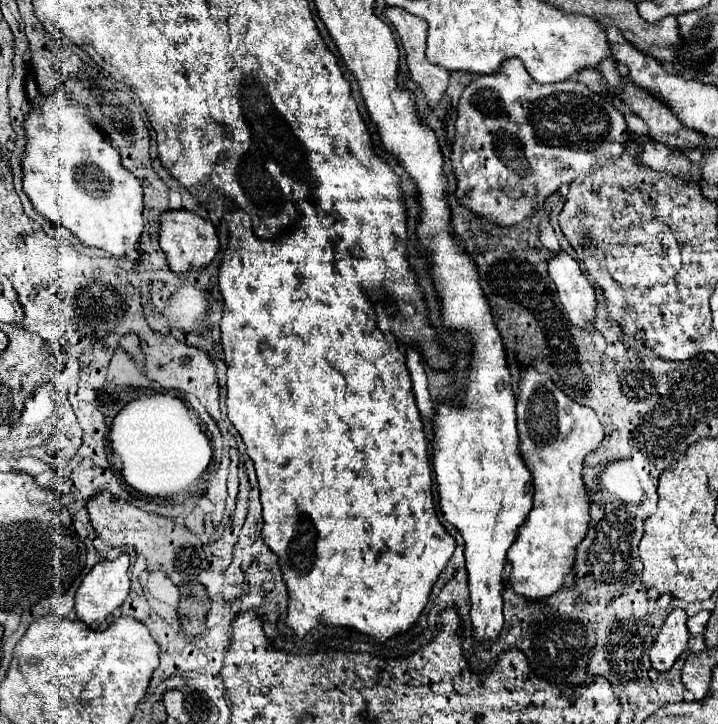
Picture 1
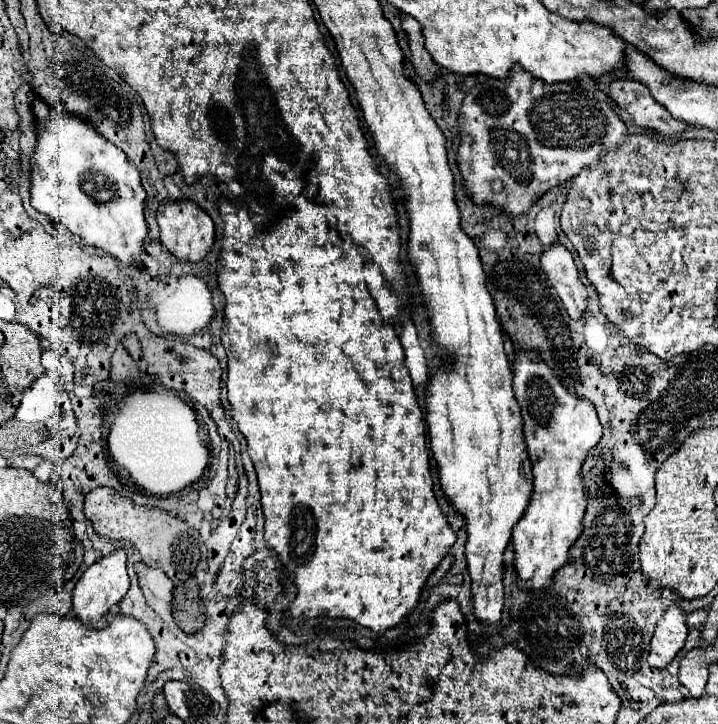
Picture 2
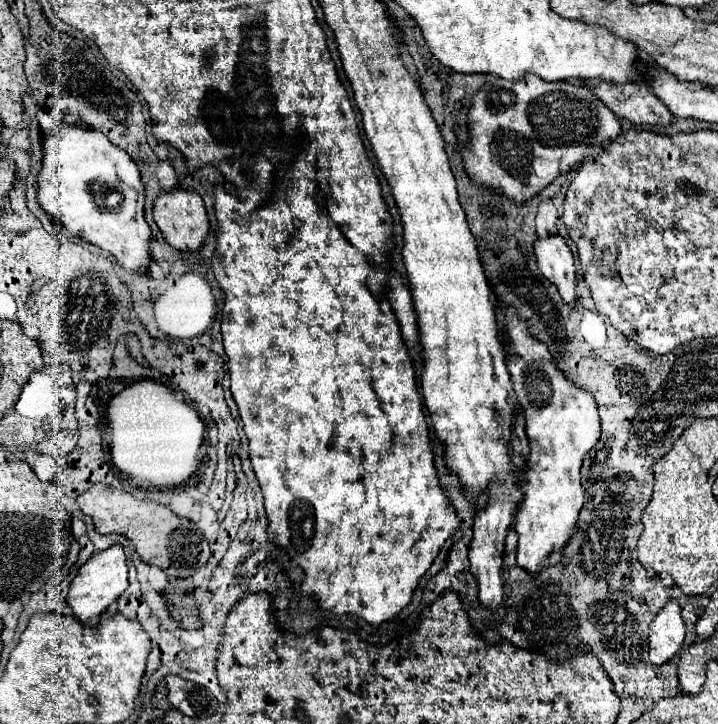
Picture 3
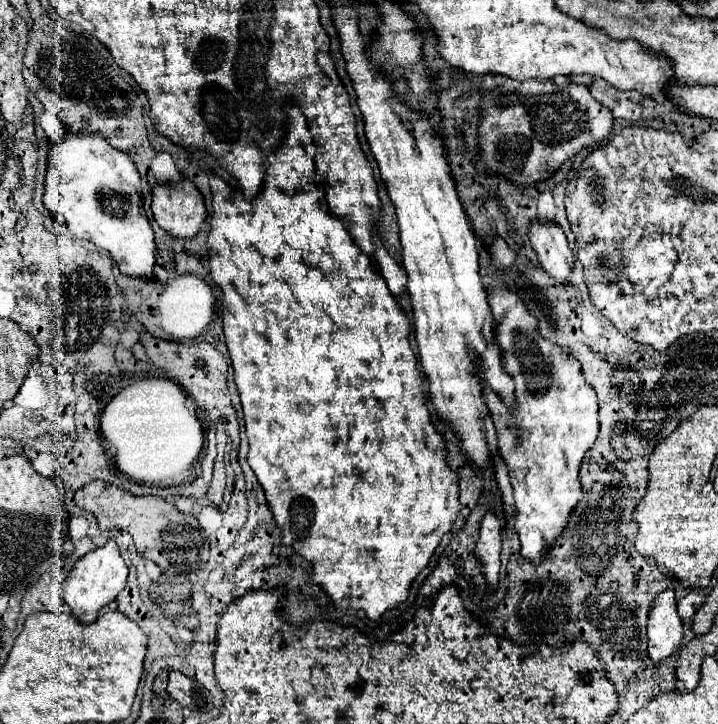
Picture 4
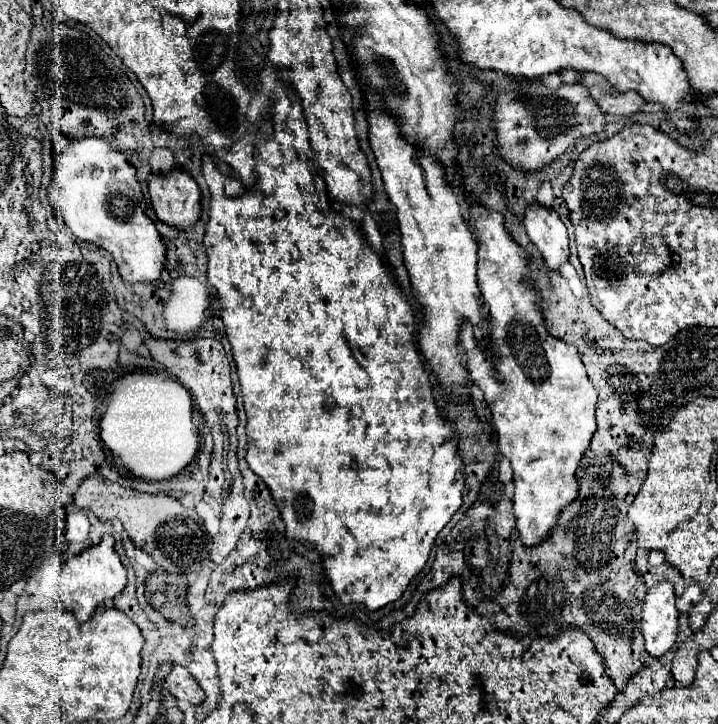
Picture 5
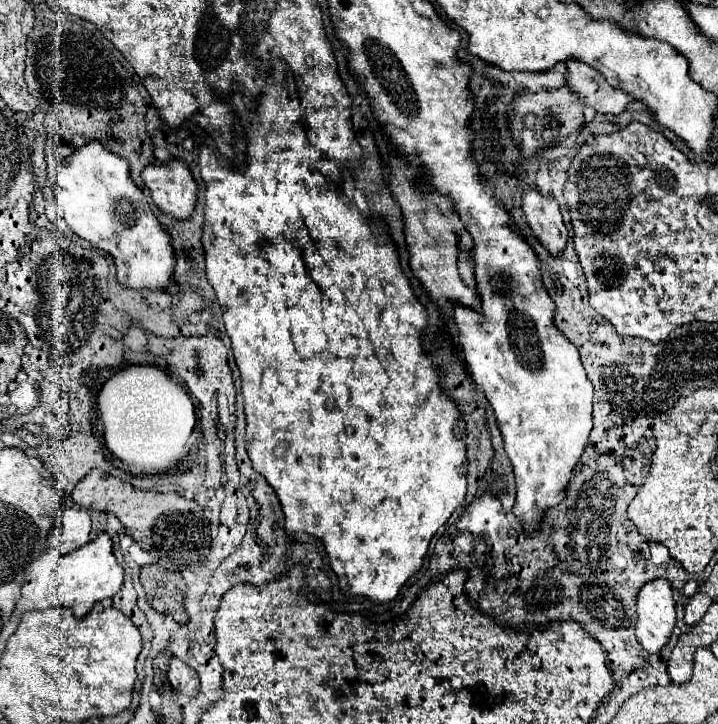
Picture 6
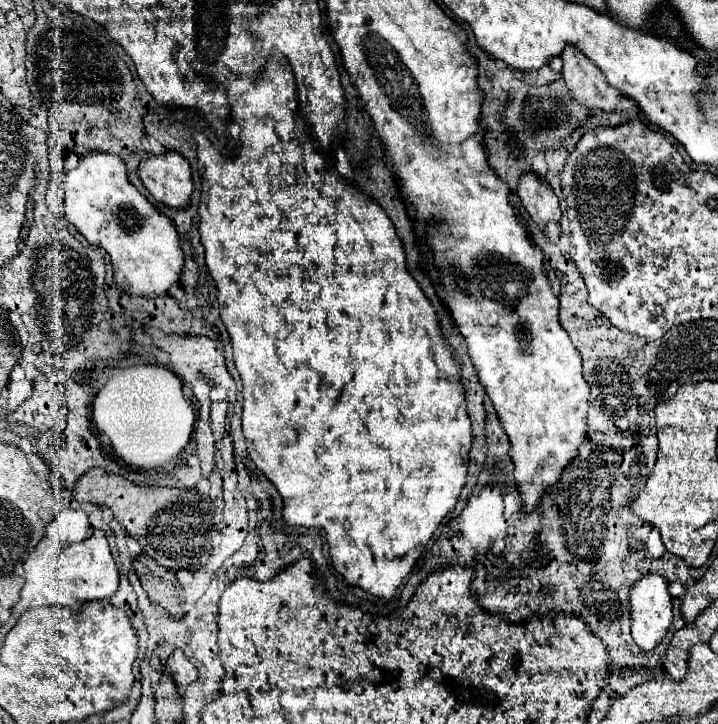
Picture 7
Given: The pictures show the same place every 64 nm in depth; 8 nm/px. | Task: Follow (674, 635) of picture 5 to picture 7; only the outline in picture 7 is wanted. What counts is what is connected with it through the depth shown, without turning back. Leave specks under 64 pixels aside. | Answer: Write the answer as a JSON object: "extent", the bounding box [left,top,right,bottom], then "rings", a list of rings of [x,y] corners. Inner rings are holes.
{"extent":[630,574,672,652],"rings":[[[646,574],[634,584],[630,592],[630,604],[632,604],[632,638],[644,652],[650,652],[662,642],[672,624],[672,596],[668,592],[668,580],[658,574]]]}

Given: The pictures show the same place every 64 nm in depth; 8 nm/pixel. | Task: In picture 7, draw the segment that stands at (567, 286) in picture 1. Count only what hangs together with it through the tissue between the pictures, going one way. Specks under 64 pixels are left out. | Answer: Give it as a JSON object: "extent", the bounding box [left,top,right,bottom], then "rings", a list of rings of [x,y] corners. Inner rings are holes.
{"extent":[518,172,562,230],"rings":[[[528,172],[520,178],[518,196],[538,228],[544,230],[548,222],[560,222],[562,212],[556,194],[548,184],[542,184],[534,172]]]}

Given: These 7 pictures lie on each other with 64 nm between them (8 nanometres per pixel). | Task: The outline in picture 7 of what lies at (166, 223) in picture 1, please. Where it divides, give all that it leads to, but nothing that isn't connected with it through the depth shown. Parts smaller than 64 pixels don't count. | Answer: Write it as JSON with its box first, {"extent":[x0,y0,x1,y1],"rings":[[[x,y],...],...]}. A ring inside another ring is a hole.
{"extent":[138,152,194,210],"rings":[[[166,152],[146,158],[140,164],[138,174],[146,190],[164,206],[182,210],[190,204],[194,190],[192,170],[186,158],[178,152]]]}

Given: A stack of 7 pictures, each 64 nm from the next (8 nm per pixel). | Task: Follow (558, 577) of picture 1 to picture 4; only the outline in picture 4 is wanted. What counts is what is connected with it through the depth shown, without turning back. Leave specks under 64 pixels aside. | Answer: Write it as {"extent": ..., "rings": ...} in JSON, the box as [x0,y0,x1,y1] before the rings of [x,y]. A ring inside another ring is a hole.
{"extent":[480,238,598,564],"rings":[[[496,238],[490,246],[490,264],[480,268],[482,278],[492,282],[488,302],[496,318],[496,340],[502,350],[502,366],[516,384],[518,408],[508,410],[504,402],[488,390],[484,394],[492,414],[498,448],[506,460],[516,498],[516,532],[520,536],[520,556],[540,564],[552,544],[564,532],[568,516],[582,498],[578,470],[584,454],[598,438],[598,398],[586,384],[580,364],[568,356],[566,348],[552,344],[538,332],[538,322],[530,316],[524,302],[504,288],[504,268],[514,262],[514,252],[504,240]],[[516,442],[520,446],[516,446]]]}

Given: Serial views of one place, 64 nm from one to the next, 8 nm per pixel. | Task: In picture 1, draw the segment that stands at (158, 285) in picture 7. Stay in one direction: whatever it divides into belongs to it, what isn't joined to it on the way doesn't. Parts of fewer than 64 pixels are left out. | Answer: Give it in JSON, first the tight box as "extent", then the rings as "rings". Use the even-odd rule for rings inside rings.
{"extent":[20,88,144,258],"rings":[[[58,88],[50,96],[38,94],[36,104],[38,112],[30,102],[30,112],[22,124],[26,132],[26,148],[20,166],[24,174],[22,182],[26,196],[30,198],[38,214],[68,228],[82,244],[102,248],[110,252],[114,258],[124,258],[124,252],[128,248],[138,248],[138,240],[144,228],[140,182],[134,178],[132,172],[128,172],[120,164],[118,150],[112,148],[110,142],[106,142],[102,132],[90,120],[88,108],[72,102],[70,96],[66,96],[64,88]]]}

